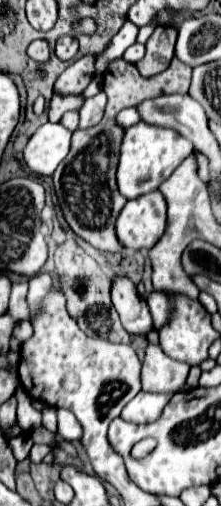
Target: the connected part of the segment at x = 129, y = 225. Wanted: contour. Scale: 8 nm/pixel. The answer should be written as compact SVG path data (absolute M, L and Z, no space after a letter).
M160 191L140 195L124 205L116 221L116 235L124 247L150 249L164 233L166 201Z

